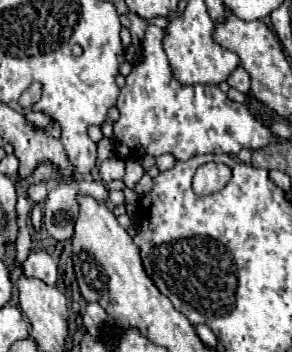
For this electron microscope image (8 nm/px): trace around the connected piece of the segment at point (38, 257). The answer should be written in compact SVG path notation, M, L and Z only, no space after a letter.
M32 247L26 261L22 263L22 271L24 271L24 275L38 277L48 285L56 283L56 263L44 249Z

